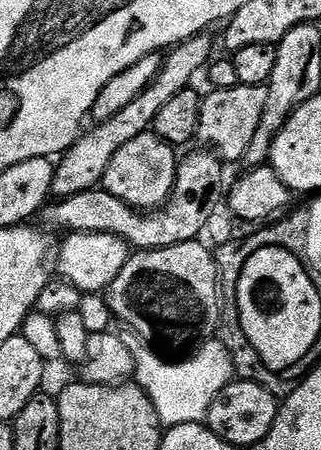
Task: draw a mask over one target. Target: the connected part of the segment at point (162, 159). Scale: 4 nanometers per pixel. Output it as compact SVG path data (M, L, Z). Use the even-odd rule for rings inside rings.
M152 131L136 135L116 155L112 155L112 163L108 163L108 171L104 171L101 188L107 189L116 199L124 199L133 209L153 211L161 209L162 204L174 190L174 180L180 160L175 146L168 144L163 137L157 137Z

